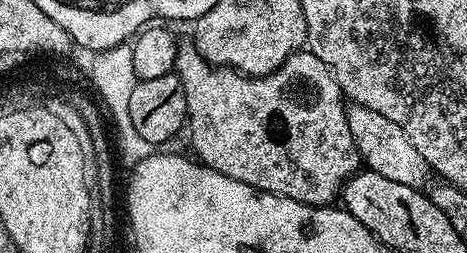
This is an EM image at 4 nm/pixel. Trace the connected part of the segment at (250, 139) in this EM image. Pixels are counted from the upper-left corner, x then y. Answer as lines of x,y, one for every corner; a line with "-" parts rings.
182,44
179,45
178,55
174,60
173,73
177,74
180,84
184,84
186,120
188,131
190,130
190,142
194,145
195,152
193,151
193,153
196,155
197,161
201,162
202,165
212,168
232,180
240,180
240,184
248,184
257,190
263,190
276,196
284,196
288,200
296,200
309,206
331,205
341,195
342,186
346,181
358,173
360,169
358,145
356,140
352,140
352,128
348,128
348,120
346,119
347,99
342,93
340,84
324,64
324,60
320,60
315,54
311,54
309,49
295,50
293,54
288,56
288,60
284,60
284,64
280,64
280,68
276,68
270,74
251,76
224,66
211,66
204,60
204,56
200,56
200,52
194,45

